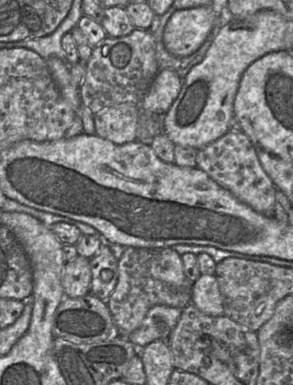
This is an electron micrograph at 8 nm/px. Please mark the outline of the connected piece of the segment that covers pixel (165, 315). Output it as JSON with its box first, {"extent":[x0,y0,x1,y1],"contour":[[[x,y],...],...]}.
{"extent":[127,305,183,346],"contour":[[[167,305],[152,307],[141,325],[127,338],[134,346],[146,346],[155,340],[166,340],[176,326],[183,309]]]}

